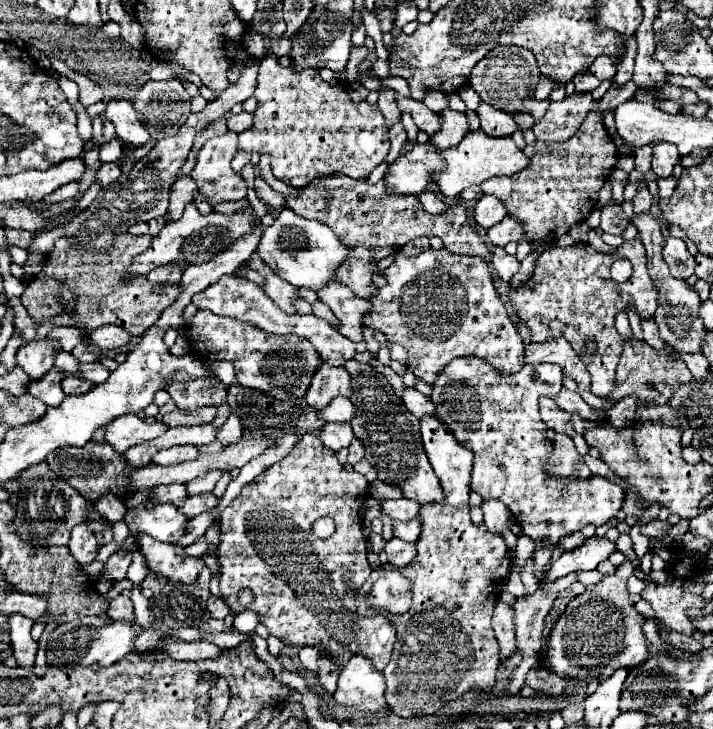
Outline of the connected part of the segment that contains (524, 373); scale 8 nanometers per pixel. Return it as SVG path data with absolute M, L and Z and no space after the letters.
M454 358L446 364L446 368L438 374L436 382L432 384L430 402L436 406L436 418L452 430L452 434L458 438L458 442L474 452L474 470L472 470L472 490L480 494L484 500L496 498L504 502L510 512L518 518L518 524L526 536L532 540L548 538L548 548L536 548L534 562L536 562L536 578L542 578L542 570L546 570L546 564L552 558L552 550L556 548L556 542L572 534L576 530L582 530L586 524L606 524L612 516L618 514L622 508L622 494L624 490L598 474L592 474L590 478L554 478L550 472L546 472L550 454L552 454L552 442L546 438L546 424L540 418L538 412L538 398L540 396L556 396L562 388L562 370L556 364L524 364L524 368L516 374L502 376L494 366L490 366L484 358Z

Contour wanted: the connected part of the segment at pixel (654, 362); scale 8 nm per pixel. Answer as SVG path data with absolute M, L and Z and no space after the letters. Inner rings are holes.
M630 338L630 340L624 340L624 352L620 356L620 364L618 364L618 370L616 370L616 384L620 384L622 390L612 390L608 398L618 402L620 398L634 392L634 394L638 394L640 402L664 404L664 402L668 402L672 398L672 394L680 386L690 384L690 380L692 380L692 374L686 368L686 364L682 362L680 356L676 356L676 358L668 356L662 350L654 350L644 340Z

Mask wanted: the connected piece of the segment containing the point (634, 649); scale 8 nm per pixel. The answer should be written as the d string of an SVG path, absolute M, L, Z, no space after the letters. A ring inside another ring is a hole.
M624 560L624 564L616 566L614 574L604 576L598 584L586 586L586 590L572 598L566 610L560 614L556 624L552 626L546 638L546 654L544 660L548 670L560 674L562 678L576 682L604 682L620 668L636 668L650 658L648 642L642 632L646 618L638 614L628 602L626 580L638 570L640 560Z

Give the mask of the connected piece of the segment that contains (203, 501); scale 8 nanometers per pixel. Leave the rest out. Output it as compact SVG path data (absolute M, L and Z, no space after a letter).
M212 492L208 494L198 494L198 496L190 496L182 508L178 508L182 514L186 514L188 518L194 518L198 516L200 512L206 512L210 508L216 506L216 496Z

